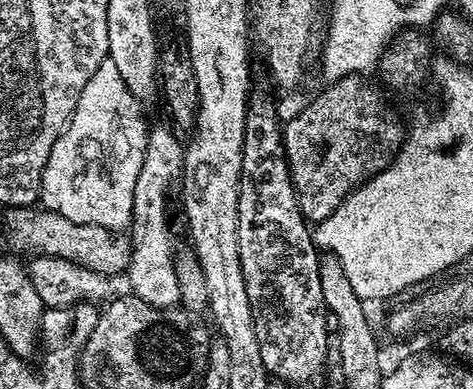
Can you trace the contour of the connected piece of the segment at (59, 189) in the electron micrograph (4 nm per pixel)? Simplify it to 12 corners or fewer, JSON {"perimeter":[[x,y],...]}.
{"perimeter":[[103,59],[47,156],[40,205],[124,231],[147,125]]}

